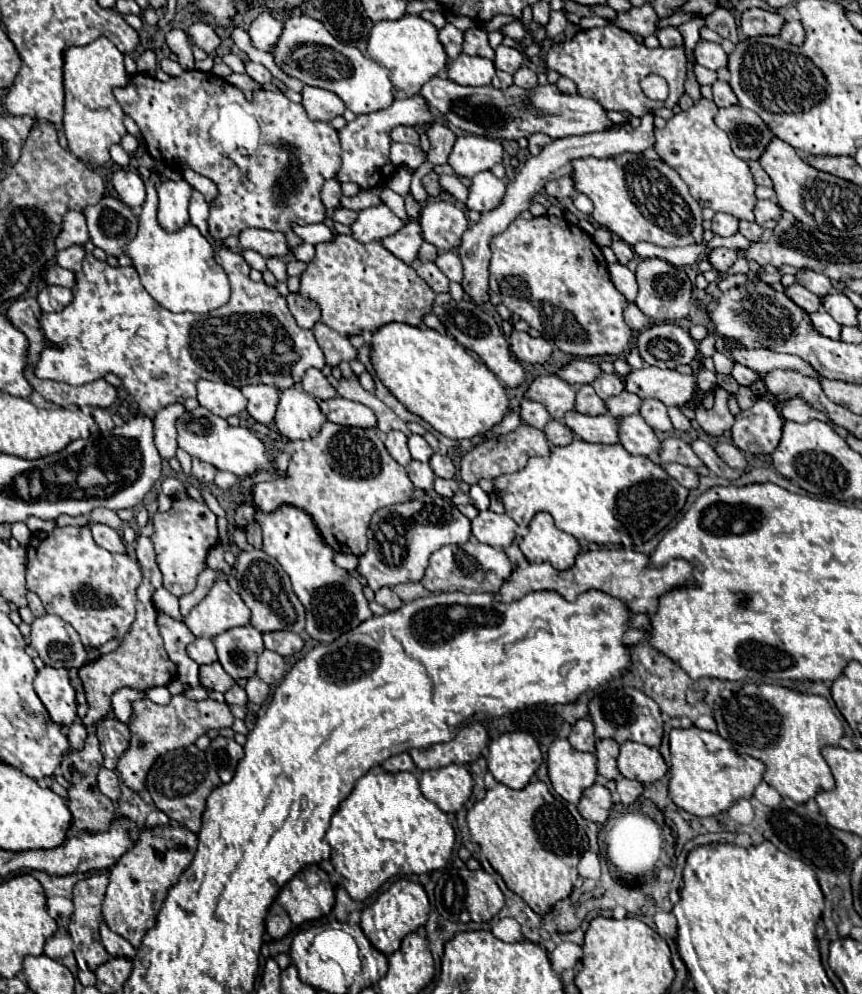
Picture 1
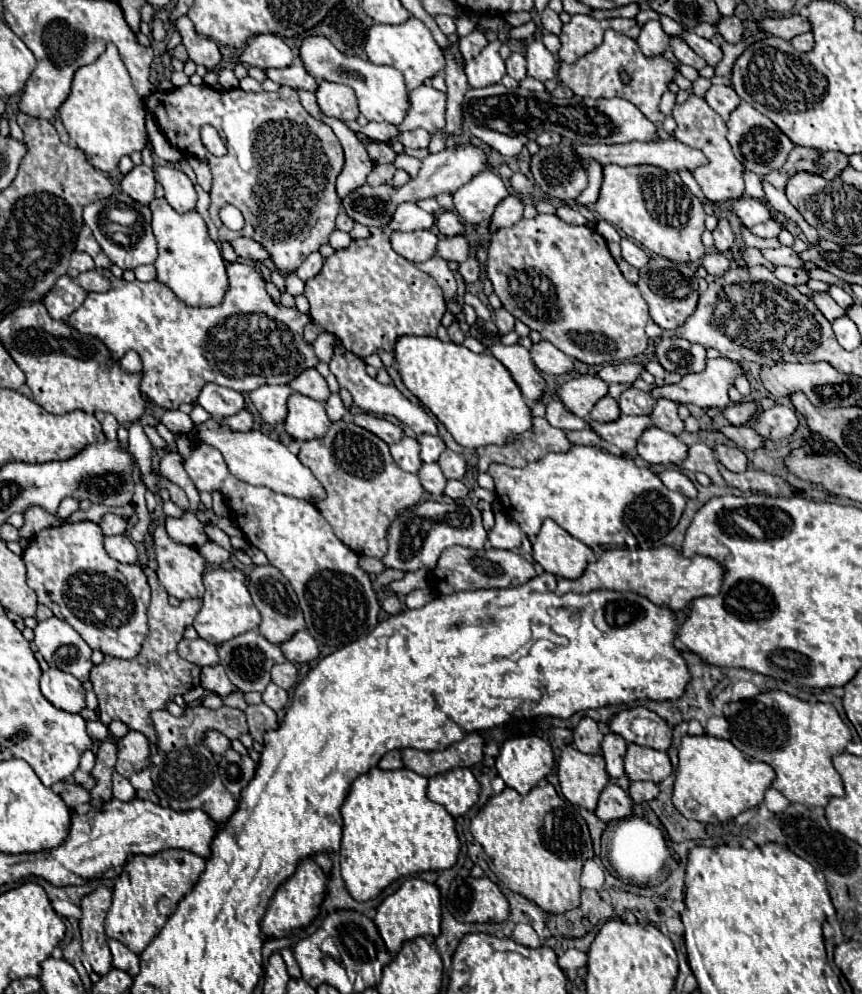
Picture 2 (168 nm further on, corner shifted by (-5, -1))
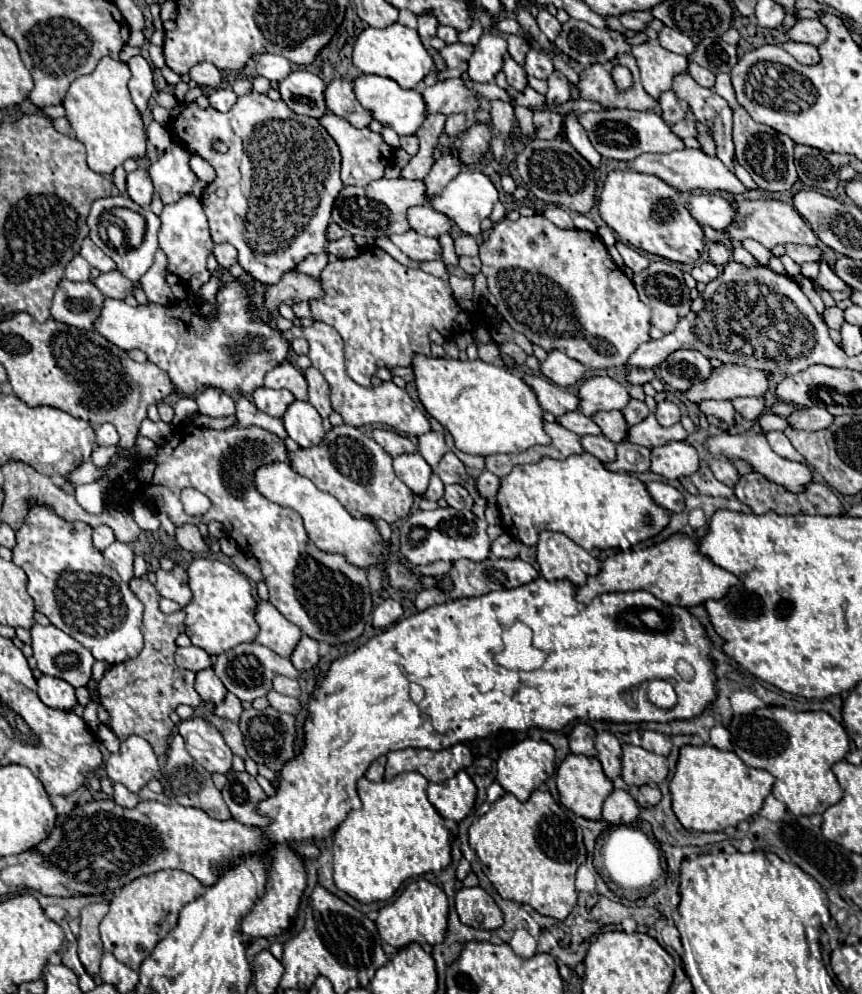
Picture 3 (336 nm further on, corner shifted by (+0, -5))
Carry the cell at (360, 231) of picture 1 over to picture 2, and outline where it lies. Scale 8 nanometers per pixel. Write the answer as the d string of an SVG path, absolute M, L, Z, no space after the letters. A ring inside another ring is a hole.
M403 202L397 206L393 220L387 224L387 230L391 232L413 232L413 230L423 230L423 228L429 230L433 222L435 222L433 214L427 214L413 202Z

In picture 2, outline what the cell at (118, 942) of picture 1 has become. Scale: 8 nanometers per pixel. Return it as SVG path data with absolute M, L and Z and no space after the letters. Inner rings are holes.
M113 938L109 940L109 948L111 948L111 954L113 954L113 966L125 970L131 976L137 976L139 956L133 950L129 950L125 944L121 944L119 940L113 940Z

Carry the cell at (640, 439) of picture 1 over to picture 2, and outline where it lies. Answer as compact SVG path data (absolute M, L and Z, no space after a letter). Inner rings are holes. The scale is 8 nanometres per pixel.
M647 428L635 448L637 456L649 464L675 464L679 466L687 458L687 446L673 434L659 428Z

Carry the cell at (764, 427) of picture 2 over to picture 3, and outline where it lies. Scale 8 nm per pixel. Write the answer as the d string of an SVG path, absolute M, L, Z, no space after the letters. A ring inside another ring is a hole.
M804 408L788 416L788 424L804 430L822 430L832 424L834 416L824 408Z

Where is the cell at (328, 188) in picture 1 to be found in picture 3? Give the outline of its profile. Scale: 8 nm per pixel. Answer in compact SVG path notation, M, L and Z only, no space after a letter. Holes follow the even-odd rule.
M330 112L320 118L320 124L328 130L342 152L342 182L346 186L366 186L372 180L380 180L386 166L394 162L394 148L390 148L378 132L372 132L370 128L354 128L348 120Z

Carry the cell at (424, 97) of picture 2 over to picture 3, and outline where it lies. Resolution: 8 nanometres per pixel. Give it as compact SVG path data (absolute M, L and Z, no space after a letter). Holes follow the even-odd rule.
M452 78L436 82L430 88L422 90L428 114L466 114L476 112L480 106L478 94L466 86L464 78Z

